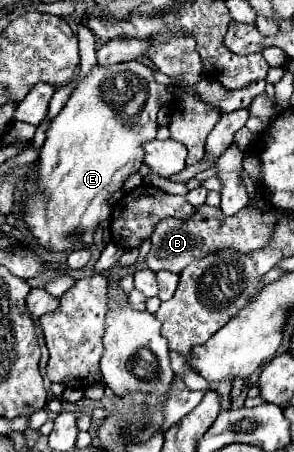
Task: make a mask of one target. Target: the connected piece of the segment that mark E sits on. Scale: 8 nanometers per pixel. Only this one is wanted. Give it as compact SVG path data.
M126 61L108 67L102 65L92 67L92 71L80 79L64 109L52 119L52 125L46 131L46 143L40 151L38 195L28 195L24 201L24 221L30 227L32 235L36 237L38 245L52 251L72 251L78 245L86 247L92 245L94 229L98 227L100 221L108 219L112 213L112 209L108 207L108 199L112 197L112 193L122 189L122 185L130 175L134 175L140 169L144 161L142 145L146 141L156 139L156 113L164 103L174 101L176 97L180 97L180 93L188 93L218 107L222 113L232 113L240 107L248 107L252 99L264 91L264 87L266 81L256 81L242 91L232 91L224 89L214 81L200 79L194 87L180 89L172 85L160 85L154 79L154 71L140 61Z

